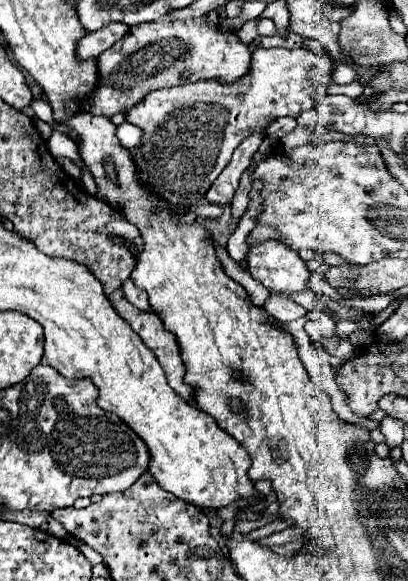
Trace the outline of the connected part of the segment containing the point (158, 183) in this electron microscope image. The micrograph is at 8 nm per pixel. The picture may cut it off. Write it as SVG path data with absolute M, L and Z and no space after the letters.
M257 48L251 72L241 82L219 84L203 80L147 94L143 102L127 110L127 120L145 132L141 146L133 148L141 180L173 206L193 206L205 196L231 160L233 150L249 134L267 128L271 118L297 118L301 112L311 110L317 90L333 84L331 70L333 64L327 54L313 54L305 48Z

